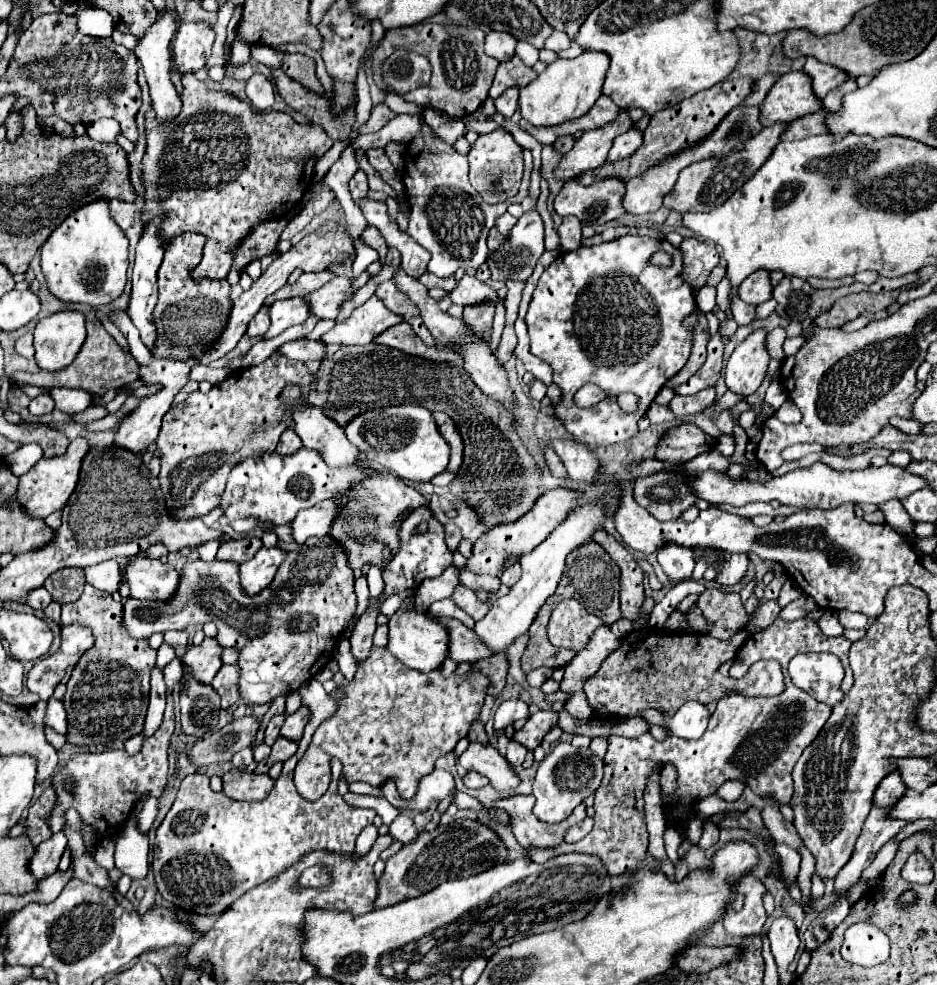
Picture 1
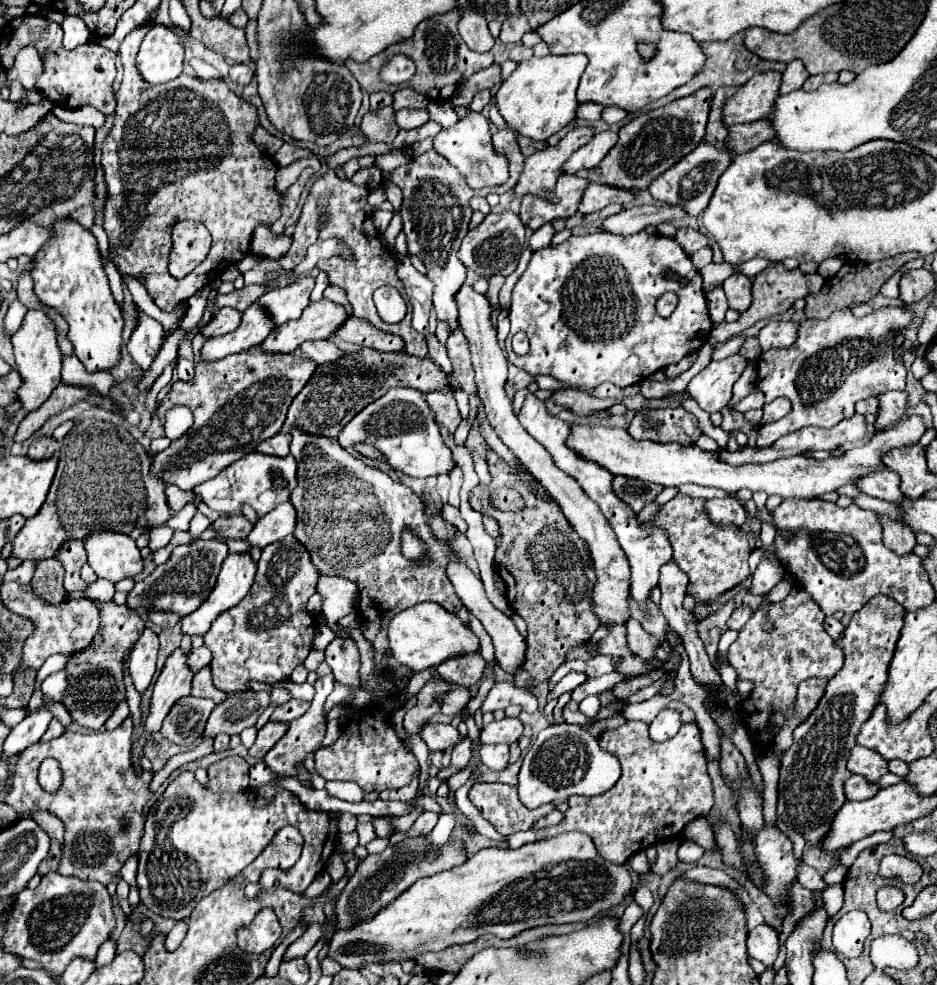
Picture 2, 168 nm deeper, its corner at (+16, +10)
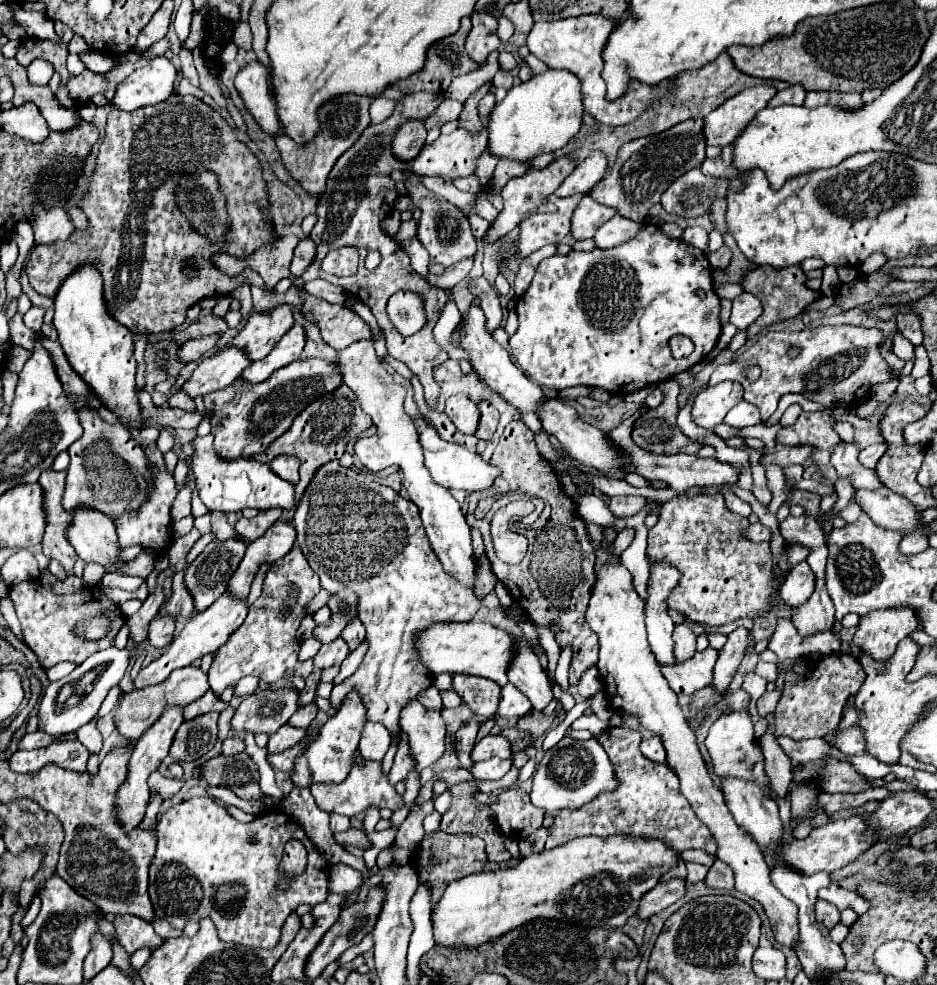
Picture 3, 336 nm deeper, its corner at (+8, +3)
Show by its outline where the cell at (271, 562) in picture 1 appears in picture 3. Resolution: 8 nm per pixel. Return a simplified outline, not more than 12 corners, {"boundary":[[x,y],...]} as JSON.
{"boundary":[[224,593],[188,619],[138,673],[138,689],[216,651],[244,623],[246,599]]}

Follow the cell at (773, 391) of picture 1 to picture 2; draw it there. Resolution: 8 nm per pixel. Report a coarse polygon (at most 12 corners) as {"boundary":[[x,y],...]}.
{"boundary":[[758,388],[736,406],[738,412],[762,408],[764,394]]}

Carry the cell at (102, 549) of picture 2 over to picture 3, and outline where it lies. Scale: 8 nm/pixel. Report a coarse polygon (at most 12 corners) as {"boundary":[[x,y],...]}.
{"boundary":[[76,507],[66,539],[84,561],[114,563],[114,523],[92,507]]}

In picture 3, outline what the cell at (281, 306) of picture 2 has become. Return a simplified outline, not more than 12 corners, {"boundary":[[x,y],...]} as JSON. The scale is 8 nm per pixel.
{"boundary":[[292,307],[252,313],[228,343],[264,359],[294,325]]}

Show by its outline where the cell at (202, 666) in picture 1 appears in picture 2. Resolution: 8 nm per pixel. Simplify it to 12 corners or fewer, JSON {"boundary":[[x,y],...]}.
{"boundary":[[174,650],[152,692],[144,734],[134,742],[132,762],[140,754],[172,704],[190,694],[194,672],[188,654]]}

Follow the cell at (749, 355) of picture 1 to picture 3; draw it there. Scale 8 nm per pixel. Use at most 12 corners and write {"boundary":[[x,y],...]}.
{"boundary":[[718,383],[698,393],[692,419],[714,429],[742,401],[740,383]]}

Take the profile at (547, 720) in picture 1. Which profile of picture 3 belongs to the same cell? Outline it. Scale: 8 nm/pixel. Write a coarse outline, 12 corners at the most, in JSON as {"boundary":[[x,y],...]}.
{"boundary":[[486,735],[474,745],[474,763],[490,757],[510,759],[510,741]]}

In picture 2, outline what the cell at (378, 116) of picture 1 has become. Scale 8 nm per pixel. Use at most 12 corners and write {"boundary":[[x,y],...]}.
{"boundary":[[392,106],[368,110],[360,128],[370,142],[390,144],[400,130]]}

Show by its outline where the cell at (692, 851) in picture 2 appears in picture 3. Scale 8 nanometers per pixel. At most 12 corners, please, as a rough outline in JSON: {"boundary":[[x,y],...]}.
{"boundary":[[686,863],[686,883],[704,881],[708,867]]}

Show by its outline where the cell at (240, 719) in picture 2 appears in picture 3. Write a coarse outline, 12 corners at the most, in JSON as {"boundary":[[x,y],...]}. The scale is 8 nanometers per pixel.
{"boundary":[[300,691],[246,697],[232,719],[236,735],[276,733],[300,707]]}

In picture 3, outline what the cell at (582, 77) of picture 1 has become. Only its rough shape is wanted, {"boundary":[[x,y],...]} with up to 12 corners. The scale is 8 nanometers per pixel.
{"boundary":[[544,71],[488,115],[488,151],[530,161],[582,125],[578,77]]}

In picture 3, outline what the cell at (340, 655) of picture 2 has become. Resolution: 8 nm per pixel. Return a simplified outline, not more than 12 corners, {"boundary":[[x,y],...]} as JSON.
{"boundary":[[350,693],[294,761],[296,787],[340,783],[354,765],[366,709]]}

